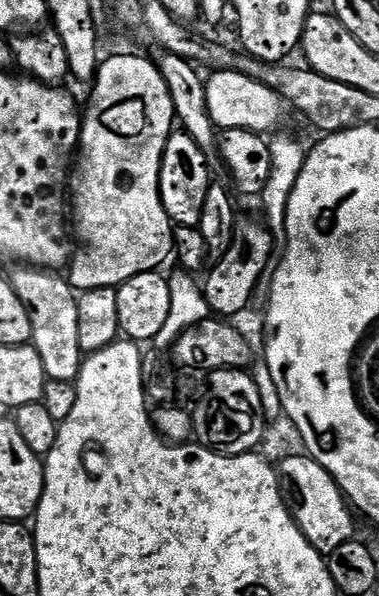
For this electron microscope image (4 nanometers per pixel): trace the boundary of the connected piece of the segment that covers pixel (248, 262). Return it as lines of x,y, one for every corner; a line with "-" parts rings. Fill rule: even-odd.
238,219
233,237
229,243
229,249
216,261
213,273
203,280
203,291
206,302
209,304
210,313
221,318
233,318
237,316
253,300
253,291
261,280
261,275
270,267
273,256
274,233
260,219
-
269,259
270,264
269,264
-
269,264
269,265
268,265

